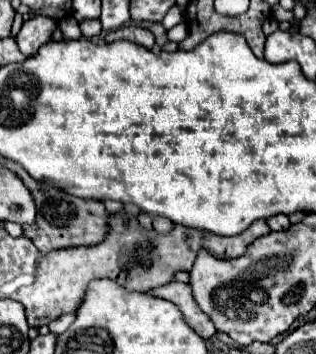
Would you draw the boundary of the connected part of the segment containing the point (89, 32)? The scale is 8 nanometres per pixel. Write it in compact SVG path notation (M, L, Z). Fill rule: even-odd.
M81 20L81 22L79 22L79 28L81 28L81 32L83 32L85 38L93 40L93 38L97 38L99 32L101 32L101 22L99 22L99 20Z

